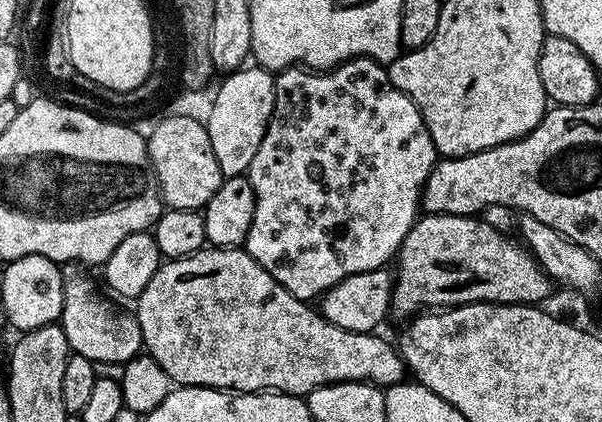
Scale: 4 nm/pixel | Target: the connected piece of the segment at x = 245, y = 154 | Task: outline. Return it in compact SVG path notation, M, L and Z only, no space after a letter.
M259 66L241 67L235 72L227 73L212 100L212 109L208 112L206 127L210 134L210 146L214 146L214 158L218 158L218 166L225 178L229 176L243 176L247 173L250 162L254 162L254 154L258 154L258 144L266 134L266 126L274 110L274 94L276 81L273 73L267 68Z

